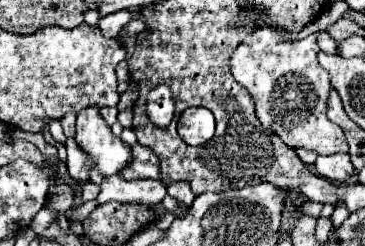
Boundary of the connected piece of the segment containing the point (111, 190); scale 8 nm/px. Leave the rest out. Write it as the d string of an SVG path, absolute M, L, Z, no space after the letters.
M110 175L102 181L96 197L98 205L118 201L122 205L146 205L152 207L164 199L164 183L158 179L134 179L126 181L120 175Z

